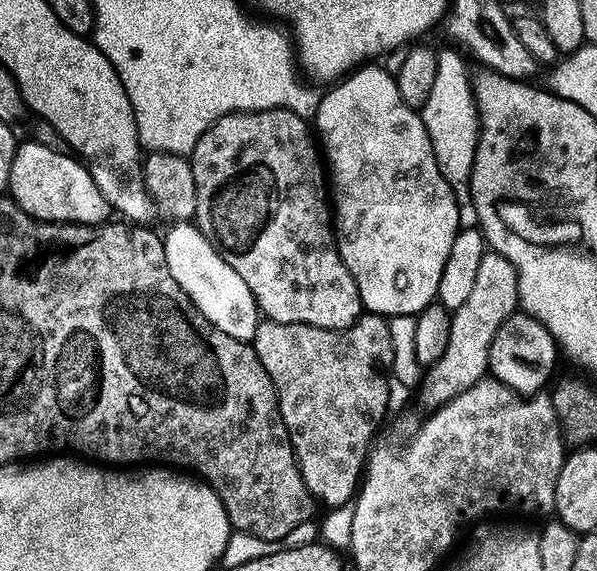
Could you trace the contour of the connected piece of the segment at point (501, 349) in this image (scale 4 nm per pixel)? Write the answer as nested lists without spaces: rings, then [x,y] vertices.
[[[518,311],[502,323],[491,339],[489,373],[508,389],[514,389],[522,395],[532,395],[542,392],[550,384],[557,357],[559,361],[559,350],[551,331],[547,331],[539,319],[527,312]]]

